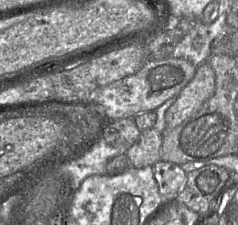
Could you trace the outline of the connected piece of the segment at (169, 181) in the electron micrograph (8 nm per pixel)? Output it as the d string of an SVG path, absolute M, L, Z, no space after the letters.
M159 160L154 164L153 172L162 203L175 202L186 183L186 173L181 165Z

